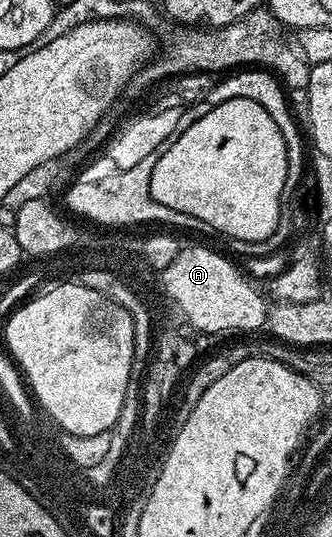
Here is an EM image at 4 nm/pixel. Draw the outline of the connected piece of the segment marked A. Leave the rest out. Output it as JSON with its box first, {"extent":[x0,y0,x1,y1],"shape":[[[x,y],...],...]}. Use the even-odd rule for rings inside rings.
{"extent":[161,245,269,335],"shape":[[[194,245],[195,247],[184,246],[178,253],[177,257],[173,257],[173,265],[168,267],[161,272],[161,279],[163,279],[163,287],[167,290],[167,295],[176,303],[177,306],[183,310],[182,318],[192,323],[199,333],[205,333],[208,331],[209,334],[215,335],[218,331],[255,331],[258,327],[262,328],[267,321],[267,312],[269,310],[269,303],[266,298],[262,299],[261,296],[255,292],[255,287],[234,267],[232,260],[228,256],[219,254],[218,251],[212,251],[209,247],[204,247],[202,245]]]}

